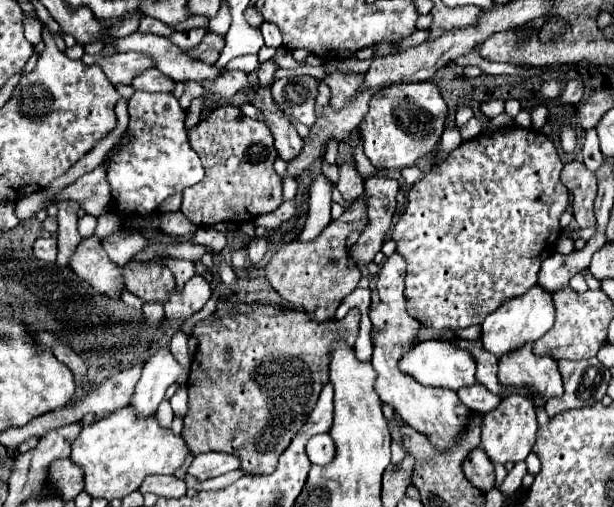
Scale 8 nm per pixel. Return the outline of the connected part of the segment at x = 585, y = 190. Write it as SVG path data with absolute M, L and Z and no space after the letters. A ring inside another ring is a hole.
M573 160L565 164L561 172L561 182L573 194L573 216L581 228L595 224L593 202L597 198L597 178L583 162Z

